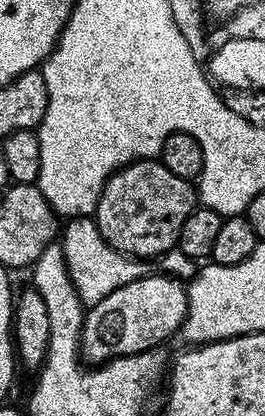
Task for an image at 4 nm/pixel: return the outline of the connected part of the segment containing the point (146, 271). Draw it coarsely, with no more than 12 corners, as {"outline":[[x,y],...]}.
{"outline":[[95,218],[63,224],[58,242],[85,308],[147,275],[188,283],[197,260],[116,251]]}

